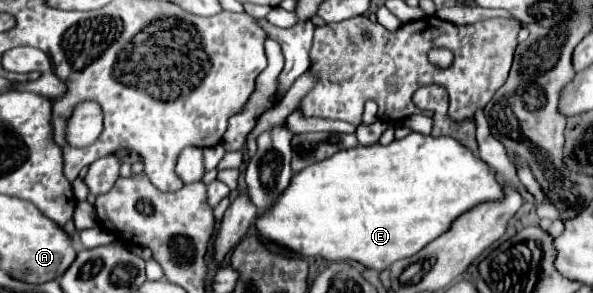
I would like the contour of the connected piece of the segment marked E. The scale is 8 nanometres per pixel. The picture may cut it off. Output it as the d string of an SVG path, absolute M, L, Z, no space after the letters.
M413 132L387 146L371 144L341 150L333 154L333 158L325 158L325 162L317 162L297 172L285 194L281 194L265 214L257 216L255 228L263 240L269 240L301 258L319 256L331 262L355 260L381 272L393 262L417 254L439 234L449 230L457 216L479 202L501 198L503 190L495 174L479 156L469 152L469 148L447 136L431 138Z

